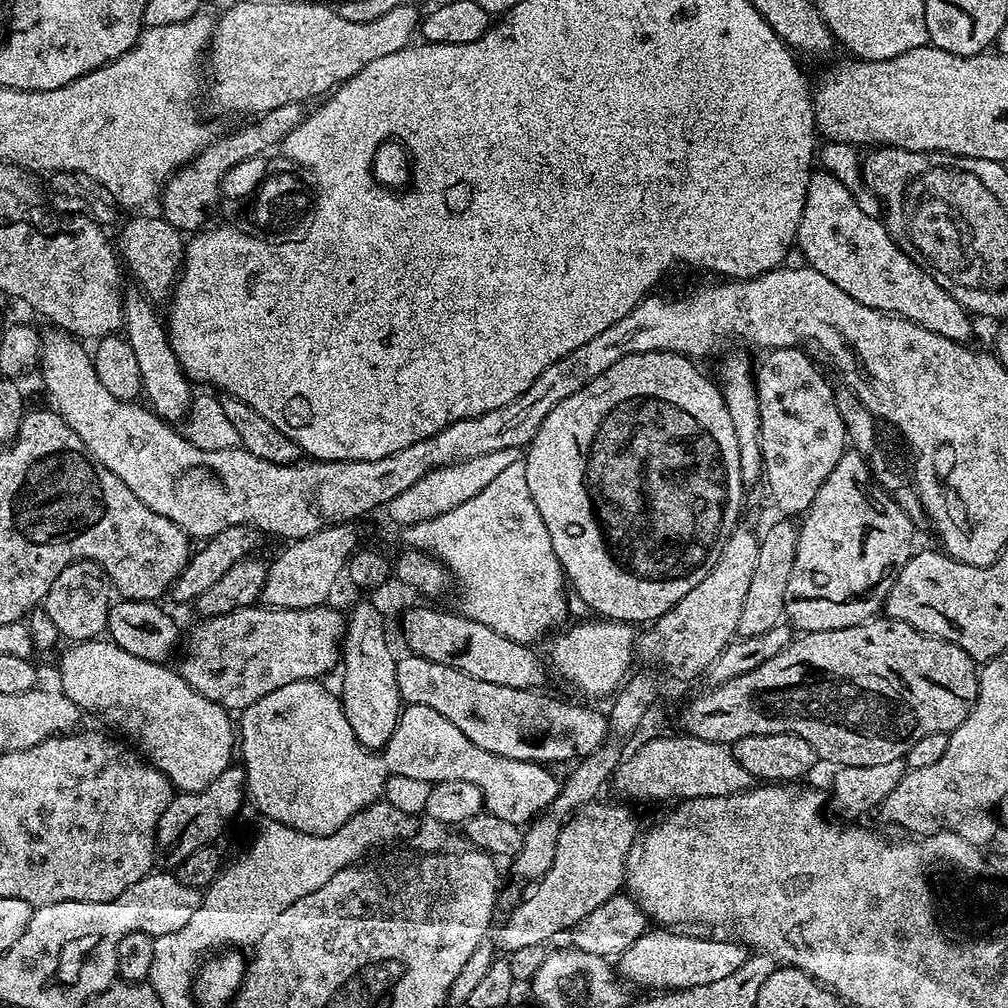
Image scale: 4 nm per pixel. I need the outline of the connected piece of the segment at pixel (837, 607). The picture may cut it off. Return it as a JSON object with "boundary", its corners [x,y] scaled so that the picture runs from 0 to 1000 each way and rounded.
{"boundary":[[[838,447],[831,462],[823,466],[823,474],[815,478],[815,486],[808,490],[806,501],[797,509],[790,529],[788,565],[784,565],[778,594],[781,618],[791,628],[835,625],[866,614],[876,604],[895,562],[899,562],[905,552],[907,519],[886,495],[886,489],[869,480],[868,475],[865,465],[850,448]]]}

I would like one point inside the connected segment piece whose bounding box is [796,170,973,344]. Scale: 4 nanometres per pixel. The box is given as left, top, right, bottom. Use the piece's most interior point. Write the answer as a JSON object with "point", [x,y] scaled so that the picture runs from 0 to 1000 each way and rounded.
{"point":[833,236]}

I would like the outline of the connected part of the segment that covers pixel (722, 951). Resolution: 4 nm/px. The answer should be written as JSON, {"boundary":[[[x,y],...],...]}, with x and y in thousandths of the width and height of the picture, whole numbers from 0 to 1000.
{"boundary":[[[651,919],[637,926],[613,949],[613,967],[616,973],[624,977],[627,975],[631,980],[647,980],[643,982],[651,986],[676,984],[678,980],[704,978],[704,974],[721,970],[744,947],[743,941],[725,931],[701,933],[698,929],[682,929],[679,925],[682,924]]]}

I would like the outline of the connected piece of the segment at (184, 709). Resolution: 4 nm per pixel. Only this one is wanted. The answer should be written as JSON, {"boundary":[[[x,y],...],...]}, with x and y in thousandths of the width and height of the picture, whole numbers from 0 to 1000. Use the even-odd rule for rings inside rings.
{"boundary":[[[105,633],[78,636],[77,638],[70,640],[69,643],[70,644],[60,655],[60,678],[58,678],[58,681],[61,687],[63,688],[65,691],[69,692],[81,706],[101,708],[101,712],[105,717],[120,724],[125,730],[123,732],[130,735],[137,743],[138,749],[146,754],[152,762],[157,763],[157,765],[171,777],[172,783],[174,783],[176,787],[199,786],[204,780],[208,780],[208,776],[212,776],[212,772],[216,772],[216,768],[223,766],[231,757],[230,744],[232,748],[232,743],[236,738],[236,730],[231,711],[230,714],[228,712],[229,707],[218,698],[208,696],[202,689],[196,688],[194,685],[188,682],[184,674],[180,673],[178,666],[175,666],[172,662],[171,664],[167,663],[168,660],[165,660],[164,658],[151,658],[147,654],[136,653],[133,649],[126,648],[125,645],[121,645],[120,642]]]}

